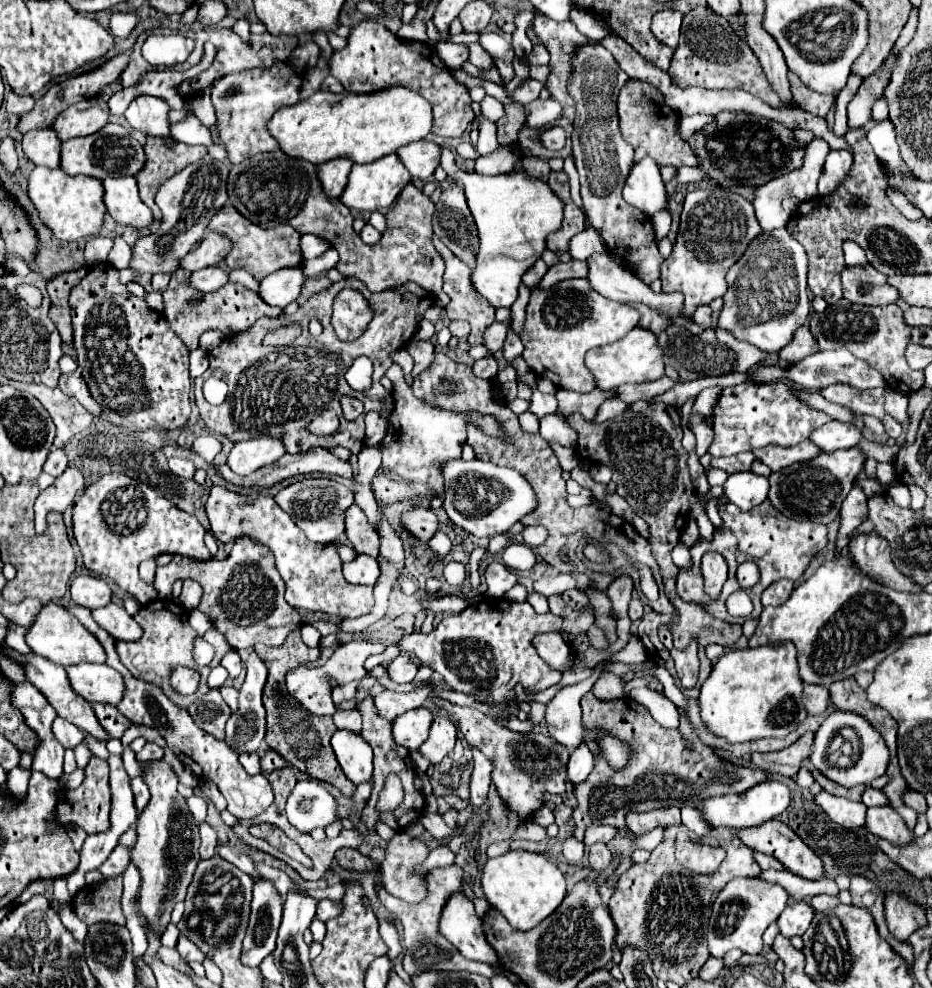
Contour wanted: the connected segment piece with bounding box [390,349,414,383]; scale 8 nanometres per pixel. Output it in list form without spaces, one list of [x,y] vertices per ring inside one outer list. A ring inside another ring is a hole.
[[[398,349],[398,351],[394,351],[394,353],[390,355],[390,359],[392,359],[392,363],[396,363],[396,365],[402,367],[402,371],[404,371],[408,383],[412,383],[410,371],[412,371],[412,367],[414,367],[414,359],[410,357],[410,353],[408,353],[406,349]]]

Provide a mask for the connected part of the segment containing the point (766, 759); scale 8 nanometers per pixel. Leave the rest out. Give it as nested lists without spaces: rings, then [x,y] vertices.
[[[814,733],[802,735],[796,743],[782,751],[774,753],[752,753],[752,763],[768,773],[778,773],[784,777],[794,777],[802,765],[802,761],[810,755],[812,751],[812,741]]]

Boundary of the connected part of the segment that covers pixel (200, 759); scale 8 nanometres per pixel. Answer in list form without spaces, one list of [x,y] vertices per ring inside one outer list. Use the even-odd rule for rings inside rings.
[[[66,605],[66,609],[70,609],[70,613],[74,613],[74,617],[78,617],[78,621],[82,621],[82,625],[106,649],[106,665],[110,665],[112,669],[120,671],[120,675],[124,679],[124,685],[126,685],[126,693],[124,693],[122,701],[118,703],[118,711],[122,715],[126,715],[136,725],[148,725],[152,729],[158,729],[158,733],[164,737],[166,745],[174,751],[174,755],[185,764],[190,762],[190,769],[194,771],[194,775],[200,779],[210,779],[210,781],[214,781],[218,785],[220,793],[228,801],[228,811],[232,815],[236,815],[238,819],[254,819],[254,817],[258,817],[262,811],[266,811],[270,807],[270,803],[274,801],[274,795],[272,795],[268,779],[264,775],[256,775],[261,773],[260,757],[256,753],[243,753],[238,761],[236,751],[224,751],[224,747],[228,747],[228,745],[224,741],[218,741],[216,737],[210,737],[208,733],[204,733],[190,719],[186,709],[176,707],[156,685],[140,681],[140,679],[136,679],[136,677],[132,677],[128,673],[128,669],[120,663],[118,653],[114,649],[114,637],[110,637],[104,629],[98,627],[98,623],[90,615],[90,609],[78,607],[78,605]]]

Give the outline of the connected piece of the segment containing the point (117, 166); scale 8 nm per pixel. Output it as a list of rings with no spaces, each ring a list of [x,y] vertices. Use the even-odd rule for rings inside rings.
[[[108,123],[104,129],[100,129],[94,135],[88,137],[76,137],[66,143],[62,143],[60,153],[60,169],[64,169],[66,175],[86,175],[94,179],[106,179],[106,177],[122,177],[122,175],[136,175],[146,163],[142,145],[130,135],[130,131],[122,125]]]

